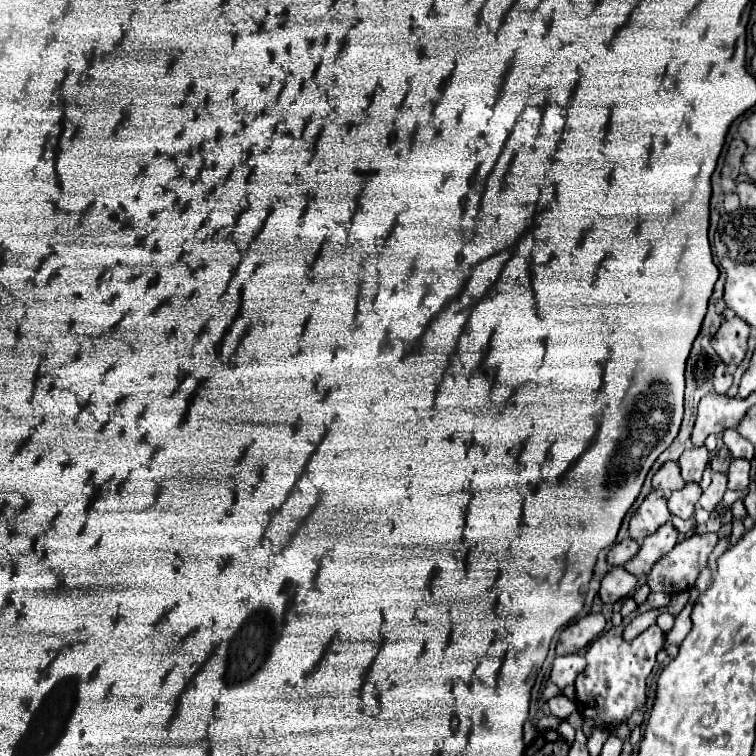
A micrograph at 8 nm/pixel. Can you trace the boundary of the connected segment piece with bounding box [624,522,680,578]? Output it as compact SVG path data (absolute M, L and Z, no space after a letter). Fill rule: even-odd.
M666 522L660 530L644 538L636 558L632 558L632 562L626 562L624 568L638 578L648 574L650 568L678 544L678 536L680 532L676 530L676 526L672 522Z

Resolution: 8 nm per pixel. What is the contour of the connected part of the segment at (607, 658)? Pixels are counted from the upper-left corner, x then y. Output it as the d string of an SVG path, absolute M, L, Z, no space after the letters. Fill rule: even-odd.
M626 618L620 626L608 630L600 638L596 638L586 650L586 668L576 678L576 702L580 702L580 712L586 718L584 734L590 736L594 726L610 726L616 722L628 720L638 706L646 704L646 676L652 672L656 664L656 654L664 646L664 632L658 626L650 626L632 642L622 638L626 626Z

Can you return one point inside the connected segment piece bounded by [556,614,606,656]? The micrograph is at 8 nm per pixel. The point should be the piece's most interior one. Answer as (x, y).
(579, 634)

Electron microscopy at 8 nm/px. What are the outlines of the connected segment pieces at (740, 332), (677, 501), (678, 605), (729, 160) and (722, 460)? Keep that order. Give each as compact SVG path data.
M732 316L722 322L720 330L712 338L712 346L724 364L736 366L742 362L746 354L748 334L750 334L750 326L738 316Z
M692 482L692 484L686 484L682 490L676 490L672 492L672 496L668 498L668 508L672 514L680 516L680 518L692 518L694 516L694 510L698 506L698 498L702 494L702 488L700 484Z
M688 592L672 594L672 600L670 600L670 604L668 604L664 610L666 610L666 612L670 612L672 616L676 616L676 614L680 614L680 612L684 610L684 606L688 604L688 600L690 600L690 594L688 594Z
M736 136L736 138L730 142L728 152L726 152L726 158L724 158L724 166L722 166L722 176L724 176L724 178L732 178L732 180L734 180L734 178L738 176L744 150L746 150L746 142Z
M722 446L722 448L720 448L718 452L714 452L714 456L712 456L712 470L714 470L714 472L726 472L730 460L732 460L732 456L728 454L728 448Z

